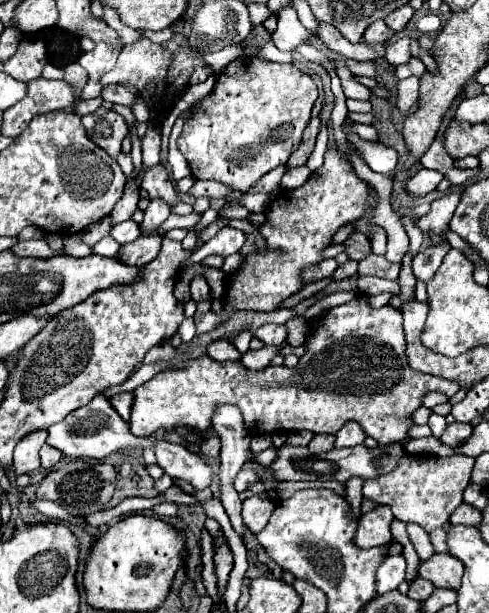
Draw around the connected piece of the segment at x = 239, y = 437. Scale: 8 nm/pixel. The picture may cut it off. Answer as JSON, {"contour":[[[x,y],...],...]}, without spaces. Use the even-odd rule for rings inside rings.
{"contour":[[[227,404],[215,408],[213,418],[211,418],[211,428],[221,438],[221,454],[219,454],[219,458],[221,458],[221,472],[219,472],[219,480],[221,480],[221,504],[225,508],[225,512],[229,514],[235,532],[243,538],[243,534],[245,534],[247,528],[245,528],[245,524],[241,520],[241,500],[239,500],[237,490],[233,490],[233,478],[235,478],[237,470],[241,470],[241,466],[247,462],[247,452],[249,452],[251,436],[249,436],[247,428],[245,428],[241,410],[237,410],[235,406],[227,406]]]}

